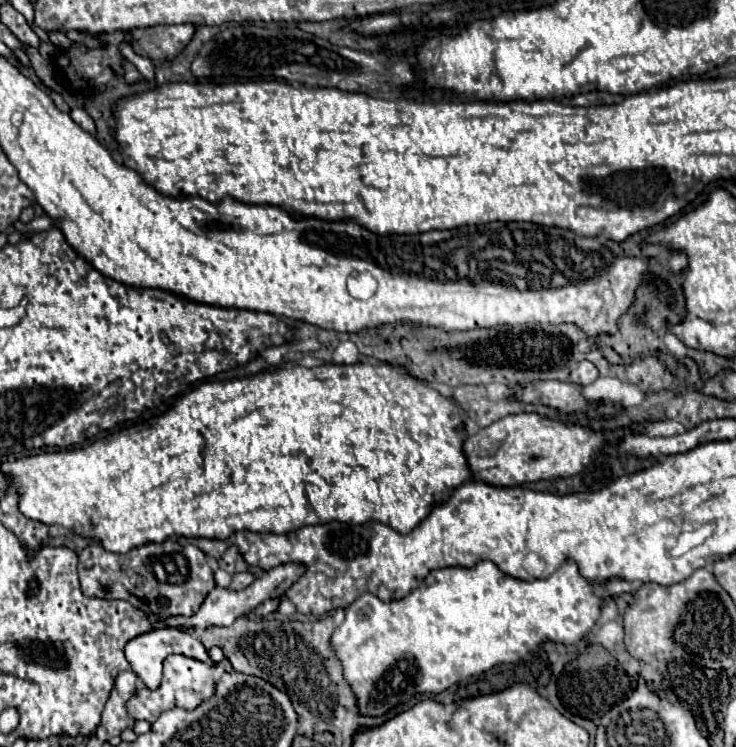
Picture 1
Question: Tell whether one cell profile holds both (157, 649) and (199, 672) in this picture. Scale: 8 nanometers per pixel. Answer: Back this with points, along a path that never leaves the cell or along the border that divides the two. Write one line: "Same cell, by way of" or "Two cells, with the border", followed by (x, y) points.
Two cells, with the border (160, 682), (162, 681), (164, 660), (172, 654), (182, 654), (182, 656), (189, 656), (200, 660), (200, 662), (209, 663)

